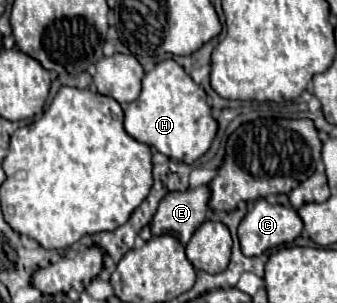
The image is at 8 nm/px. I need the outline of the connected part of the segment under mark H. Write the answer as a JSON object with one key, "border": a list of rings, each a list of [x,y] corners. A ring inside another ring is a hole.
{"border":[[[166,59],[144,75],[140,97],[124,111],[124,129],[136,141],[156,147],[170,159],[186,161],[190,165],[210,149],[218,123],[210,115],[204,89],[198,87],[176,61]]]}

